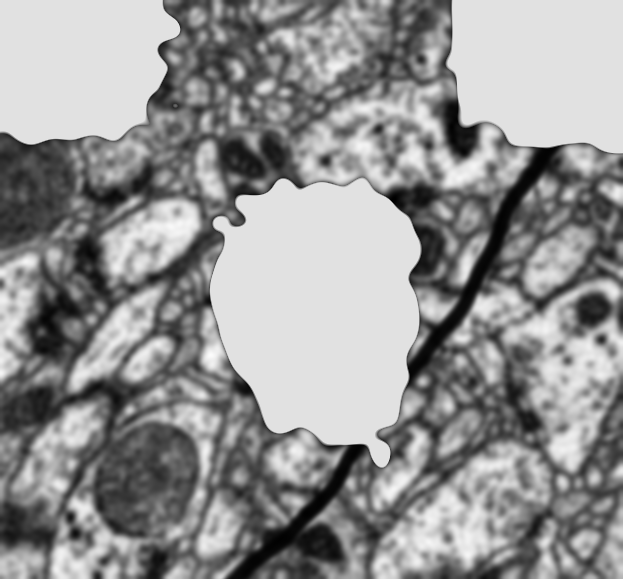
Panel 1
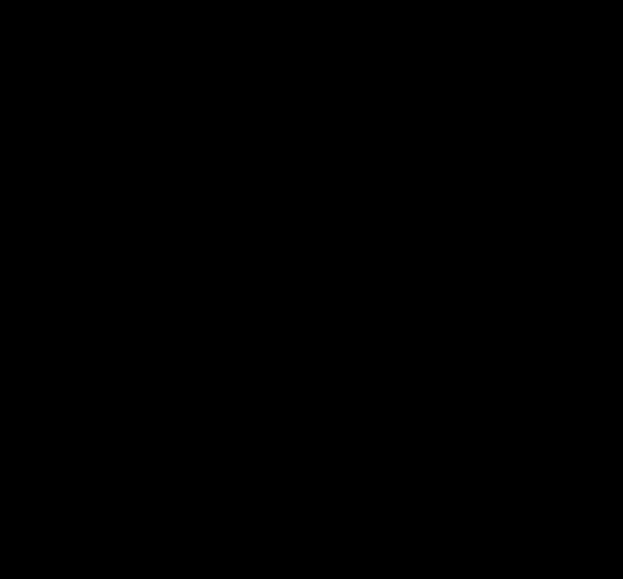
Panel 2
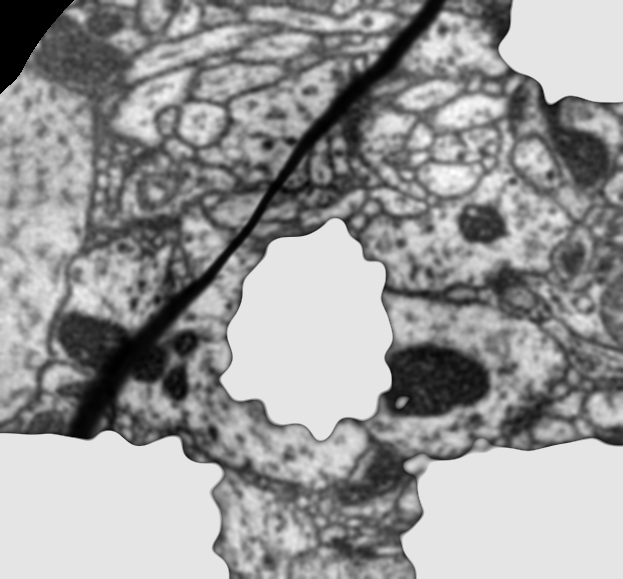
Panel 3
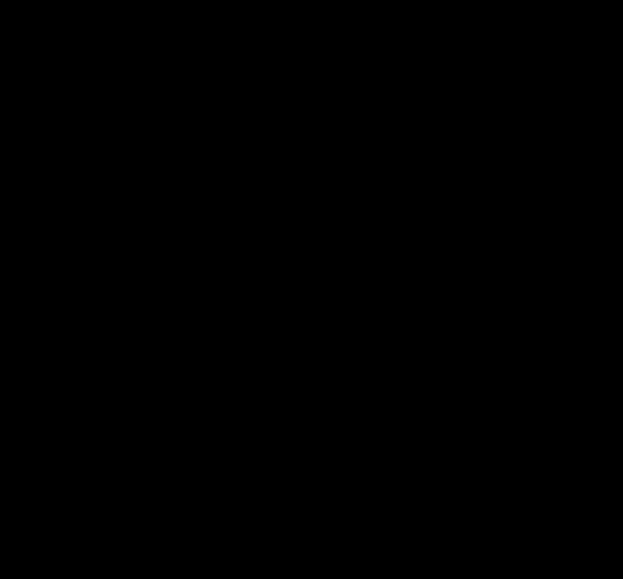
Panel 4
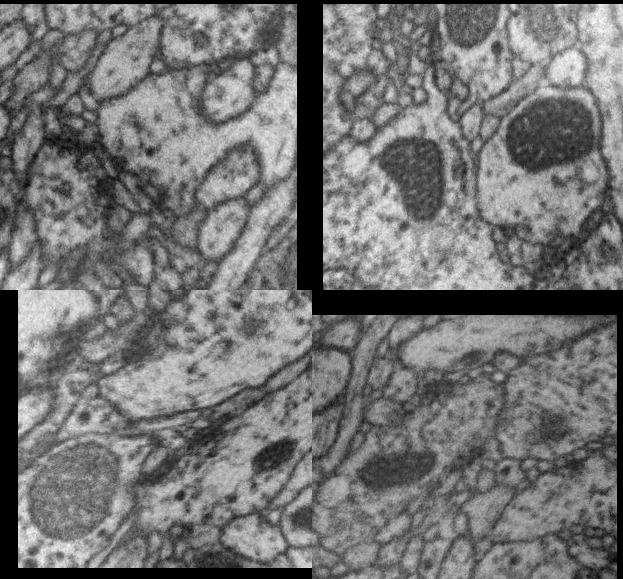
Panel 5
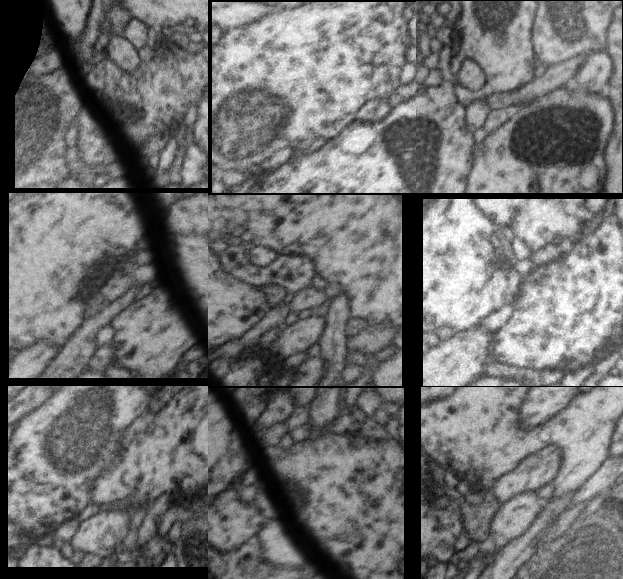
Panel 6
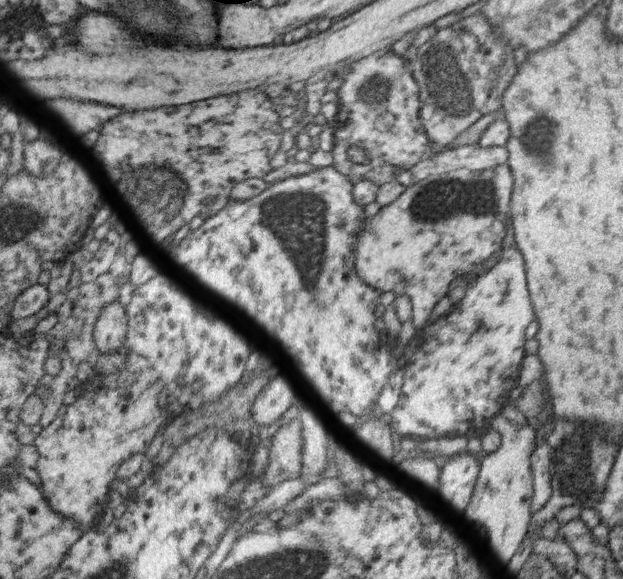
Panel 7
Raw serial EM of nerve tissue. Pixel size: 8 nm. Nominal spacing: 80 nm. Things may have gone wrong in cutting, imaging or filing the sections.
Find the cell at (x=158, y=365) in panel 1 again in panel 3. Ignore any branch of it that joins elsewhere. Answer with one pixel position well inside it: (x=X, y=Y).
(x=609, y=406)

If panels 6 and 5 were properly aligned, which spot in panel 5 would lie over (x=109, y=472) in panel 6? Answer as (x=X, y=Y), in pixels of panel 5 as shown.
(x=108, y=525)

